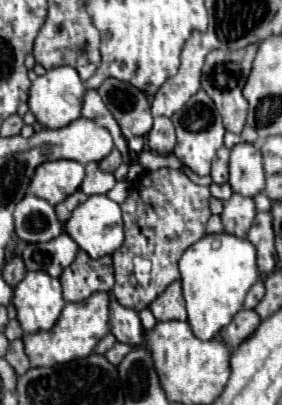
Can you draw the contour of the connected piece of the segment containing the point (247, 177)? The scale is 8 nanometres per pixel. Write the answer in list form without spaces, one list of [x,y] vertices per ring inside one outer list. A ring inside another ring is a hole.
[[[238,143],[230,153],[230,187],[234,193],[254,197],[264,191],[264,169],[260,149],[252,143]]]

